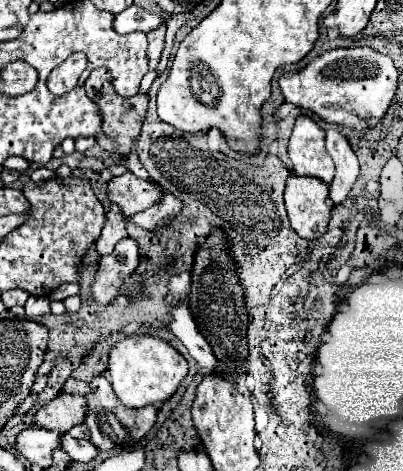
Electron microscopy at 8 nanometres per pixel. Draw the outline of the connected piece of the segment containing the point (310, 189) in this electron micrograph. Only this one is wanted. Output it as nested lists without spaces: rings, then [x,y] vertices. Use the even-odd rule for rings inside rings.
[[[292,174],[286,182],[284,200],[290,224],[300,238],[316,240],[326,232],[332,202],[328,200],[328,186],[322,180]]]

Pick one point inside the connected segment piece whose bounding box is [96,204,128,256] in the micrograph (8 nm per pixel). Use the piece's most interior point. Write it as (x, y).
(114, 230)

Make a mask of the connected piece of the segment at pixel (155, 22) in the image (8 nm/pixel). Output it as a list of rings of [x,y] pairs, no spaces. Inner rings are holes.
[[[128,6],[120,14],[114,16],[114,30],[118,34],[132,34],[132,32],[152,32],[162,24],[162,16],[144,12],[140,6]]]

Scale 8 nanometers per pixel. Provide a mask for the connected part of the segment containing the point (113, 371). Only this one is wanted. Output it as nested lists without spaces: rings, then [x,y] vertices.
[[[128,336],[112,348],[108,374],[118,400],[126,408],[142,408],[148,404],[160,408],[166,400],[174,396],[180,382],[186,378],[188,364],[164,340],[152,336]]]

